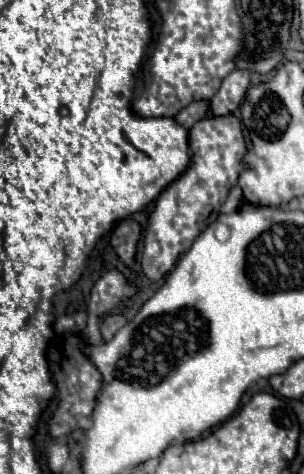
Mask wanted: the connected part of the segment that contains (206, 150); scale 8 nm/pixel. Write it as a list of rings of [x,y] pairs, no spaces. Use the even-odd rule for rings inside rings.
[[[233,114],[211,116],[195,122],[189,130],[189,148],[189,168],[159,194],[159,198],[155,200],[155,210],[149,216],[141,268],[151,282],[163,280],[163,276],[175,266],[177,258],[191,248],[193,240],[211,222],[217,220],[217,214],[225,204],[231,186],[235,186],[241,172],[247,170],[247,144],[243,136],[243,126],[241,120]]]

